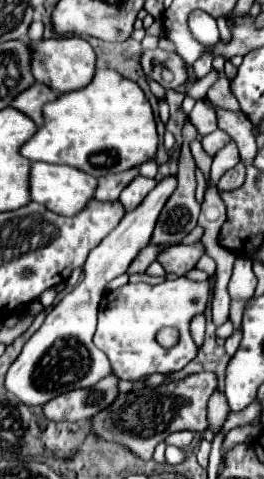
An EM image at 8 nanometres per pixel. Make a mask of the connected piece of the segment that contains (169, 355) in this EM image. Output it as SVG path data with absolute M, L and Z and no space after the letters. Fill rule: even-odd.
M177 277L175 281L165 281L161 285L127 283L103 295L103 301L99 303L99 323L93 343L109 357L111 369L119 379L145 385L145 379L153 373L173 375L197 357L197 345L191 339L189 323L195 315L207 309L207 299L207 281L197 283L187 277ZM193 299L199 299L199 303L193 303ZM165 325L177 327L181 333L179 343L171 349L163 349L155 341L155 333Z

